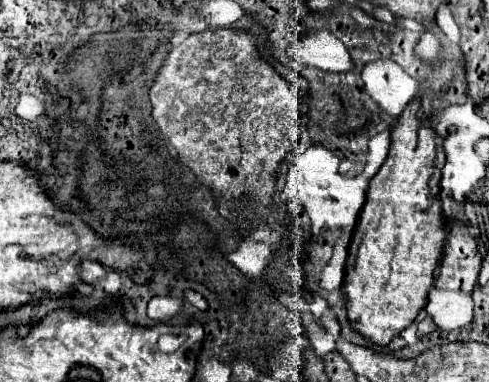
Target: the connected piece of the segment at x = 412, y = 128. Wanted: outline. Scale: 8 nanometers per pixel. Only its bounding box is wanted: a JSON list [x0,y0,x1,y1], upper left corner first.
[342,101,446,347]

